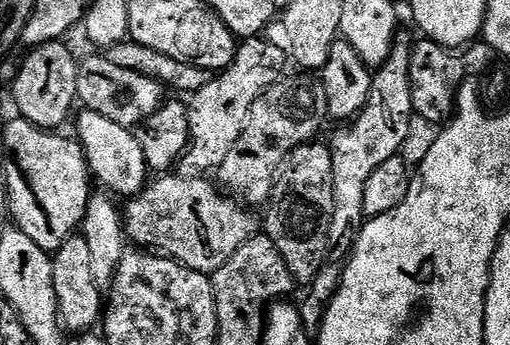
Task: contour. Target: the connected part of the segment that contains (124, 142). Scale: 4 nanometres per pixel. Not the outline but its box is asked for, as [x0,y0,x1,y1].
[77,110,149,198]

